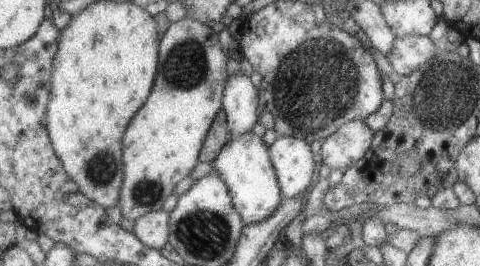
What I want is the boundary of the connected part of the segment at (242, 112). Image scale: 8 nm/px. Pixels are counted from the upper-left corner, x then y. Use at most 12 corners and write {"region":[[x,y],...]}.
{"region":[[229,75],[223,111],[231,138],[258,122],[259,94],[251,77]]}

